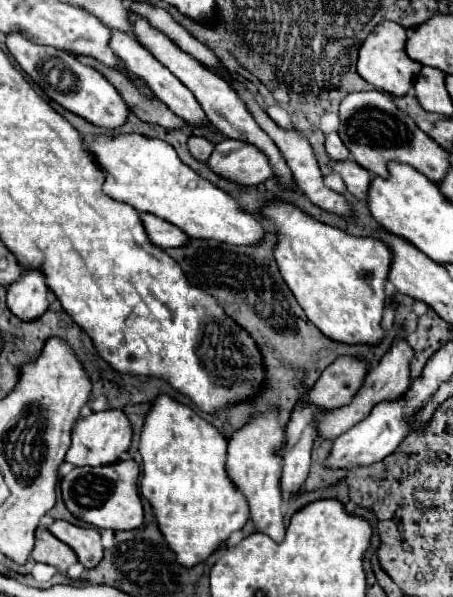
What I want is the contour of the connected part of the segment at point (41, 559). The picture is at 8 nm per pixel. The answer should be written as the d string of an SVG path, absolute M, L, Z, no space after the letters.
M39 527L35 531L35 549L31 553L31 559L37 563L53 565L59 571L67 571L71 565L77 563L73 551L65 543L61 543L55 535L51 535L45 527Z

